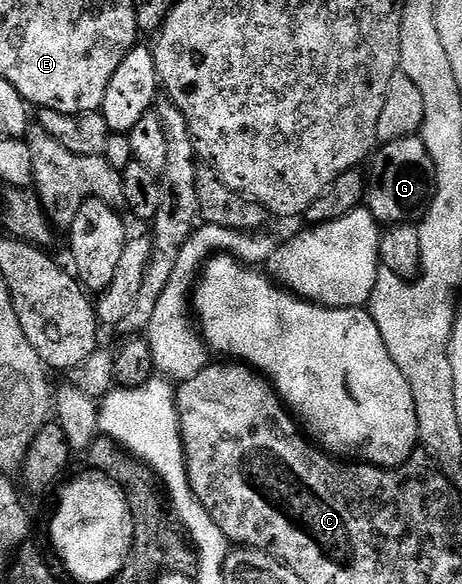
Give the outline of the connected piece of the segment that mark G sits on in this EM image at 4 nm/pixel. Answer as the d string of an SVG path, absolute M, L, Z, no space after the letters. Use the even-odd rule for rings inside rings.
M414 135L390 140L374 153L374 160L371 176L369 172L365 204L375 219L383 226L422 221L429 205L435 201L435 163L422 138Z

